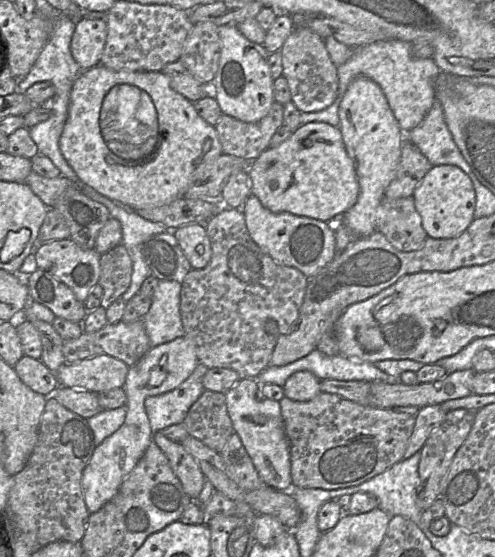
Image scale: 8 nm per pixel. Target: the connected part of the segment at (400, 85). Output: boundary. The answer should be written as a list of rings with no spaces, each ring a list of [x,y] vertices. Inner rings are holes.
[[[382,40],[354,47],[351,58],[337,67],[338,90],[335,101],[321,111],[301,112],[301,125],[310,122],[325,122],[339,127],[338,110],[348,86],[355,78],[365,76],[380,86],[403,132],[418,126],[435,101],[434,83],[441,71],[432,58],[415,58],[411,55],[410,49],[411,43],[400,40]]]

